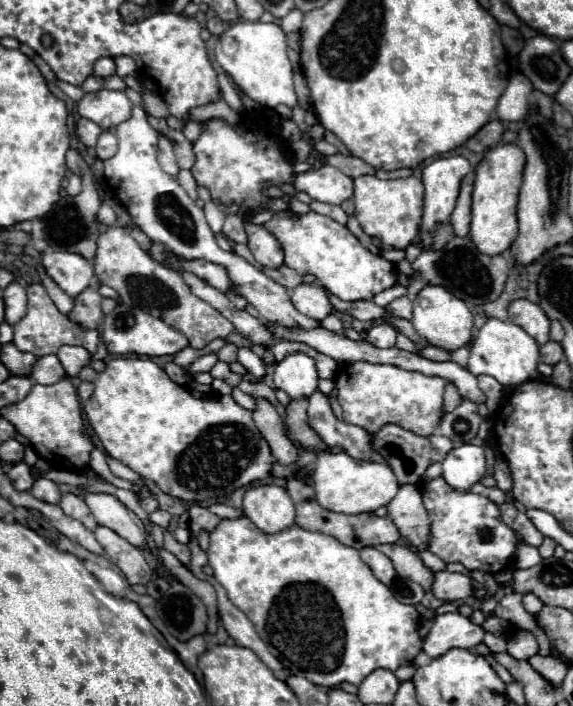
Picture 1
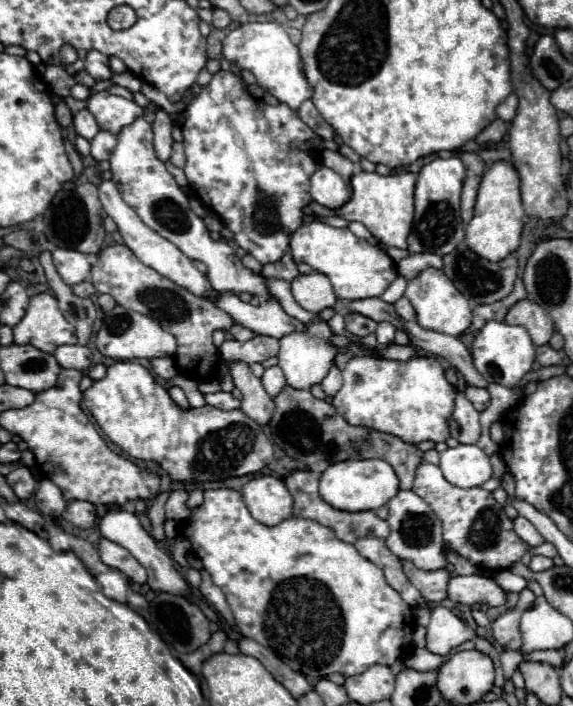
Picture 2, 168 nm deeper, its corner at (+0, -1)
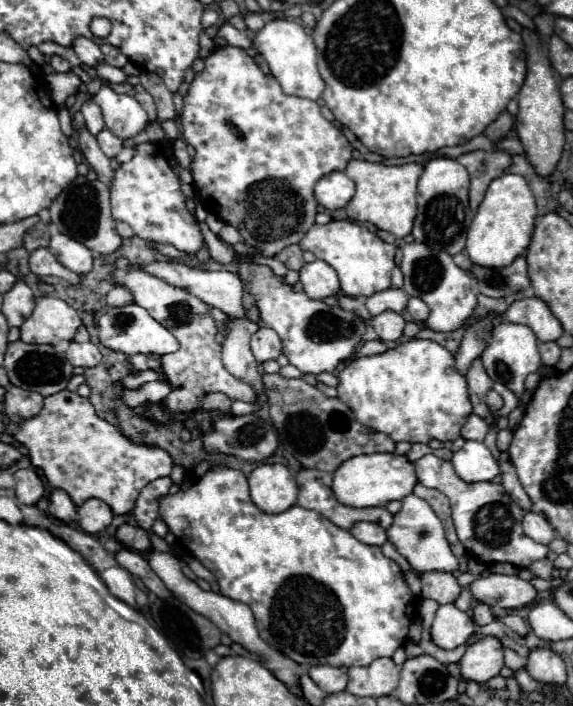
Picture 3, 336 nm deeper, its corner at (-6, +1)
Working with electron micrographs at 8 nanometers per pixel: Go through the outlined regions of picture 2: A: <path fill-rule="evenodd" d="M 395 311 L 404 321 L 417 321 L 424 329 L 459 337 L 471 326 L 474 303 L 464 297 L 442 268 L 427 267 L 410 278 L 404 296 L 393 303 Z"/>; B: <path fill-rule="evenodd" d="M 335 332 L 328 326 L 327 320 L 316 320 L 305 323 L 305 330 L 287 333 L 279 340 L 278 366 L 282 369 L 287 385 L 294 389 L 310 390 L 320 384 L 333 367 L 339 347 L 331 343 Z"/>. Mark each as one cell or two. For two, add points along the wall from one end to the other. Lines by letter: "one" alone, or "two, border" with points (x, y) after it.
A: two, border (404, 296), (413, 307), (417, 320)
B: one

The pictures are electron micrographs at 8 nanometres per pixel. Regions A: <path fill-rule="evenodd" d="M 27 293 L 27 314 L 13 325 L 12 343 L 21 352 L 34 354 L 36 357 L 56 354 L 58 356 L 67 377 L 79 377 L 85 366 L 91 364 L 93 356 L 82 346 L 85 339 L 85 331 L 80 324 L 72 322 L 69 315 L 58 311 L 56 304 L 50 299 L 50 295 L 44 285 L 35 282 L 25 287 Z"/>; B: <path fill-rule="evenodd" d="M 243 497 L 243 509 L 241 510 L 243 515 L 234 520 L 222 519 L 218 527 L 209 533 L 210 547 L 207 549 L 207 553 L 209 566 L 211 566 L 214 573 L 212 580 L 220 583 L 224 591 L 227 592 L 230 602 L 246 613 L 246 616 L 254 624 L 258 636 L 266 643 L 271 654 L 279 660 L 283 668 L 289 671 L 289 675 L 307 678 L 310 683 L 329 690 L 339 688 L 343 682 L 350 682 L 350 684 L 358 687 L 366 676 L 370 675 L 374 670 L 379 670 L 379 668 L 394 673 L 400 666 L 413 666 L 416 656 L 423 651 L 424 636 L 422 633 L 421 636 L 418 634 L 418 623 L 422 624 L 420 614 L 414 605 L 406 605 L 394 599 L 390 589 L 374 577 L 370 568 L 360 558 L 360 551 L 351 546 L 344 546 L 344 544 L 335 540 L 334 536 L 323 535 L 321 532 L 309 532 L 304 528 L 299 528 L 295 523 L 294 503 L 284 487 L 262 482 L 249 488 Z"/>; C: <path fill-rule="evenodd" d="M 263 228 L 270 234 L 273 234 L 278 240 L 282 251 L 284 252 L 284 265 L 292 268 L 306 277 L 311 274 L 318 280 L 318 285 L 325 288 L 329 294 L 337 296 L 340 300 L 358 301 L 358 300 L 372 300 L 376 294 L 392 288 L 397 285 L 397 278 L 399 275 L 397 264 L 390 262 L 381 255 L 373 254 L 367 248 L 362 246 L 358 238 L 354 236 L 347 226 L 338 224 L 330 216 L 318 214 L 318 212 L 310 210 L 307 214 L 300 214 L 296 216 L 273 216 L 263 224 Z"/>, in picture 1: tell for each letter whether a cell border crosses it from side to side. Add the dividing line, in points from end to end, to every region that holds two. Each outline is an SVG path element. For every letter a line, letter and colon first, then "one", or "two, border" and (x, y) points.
A: two, border (81, 345), (65, 344), (56, 353)
B: two, border (242, 515), (245, 515), (265, 533), (276, 533), (295, 523)
C: one

